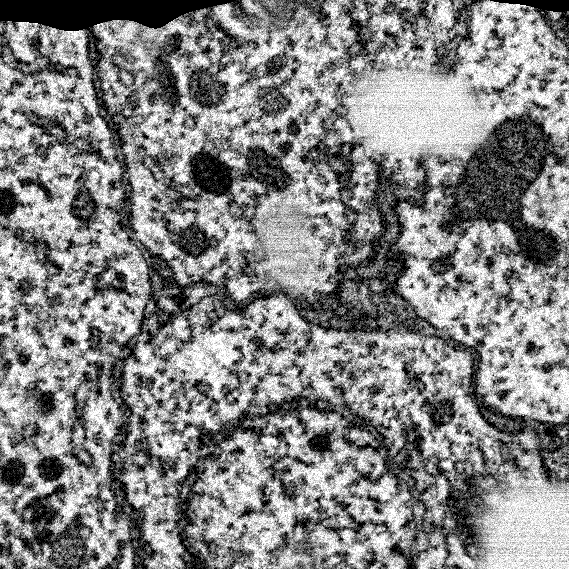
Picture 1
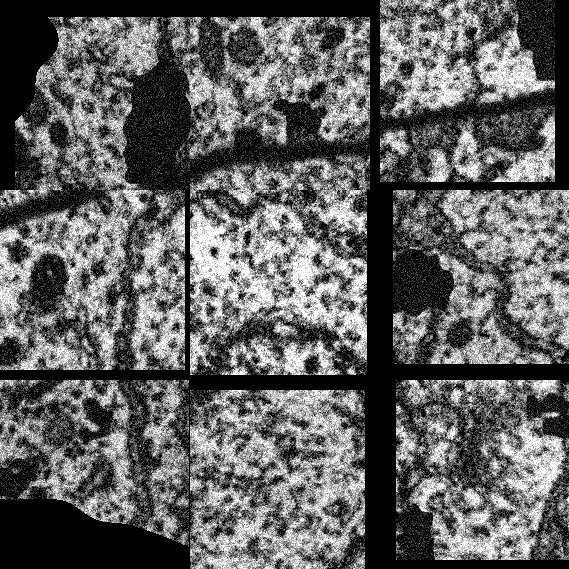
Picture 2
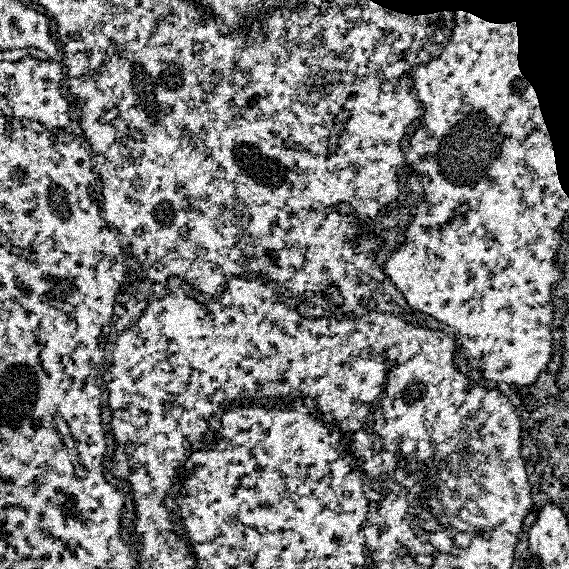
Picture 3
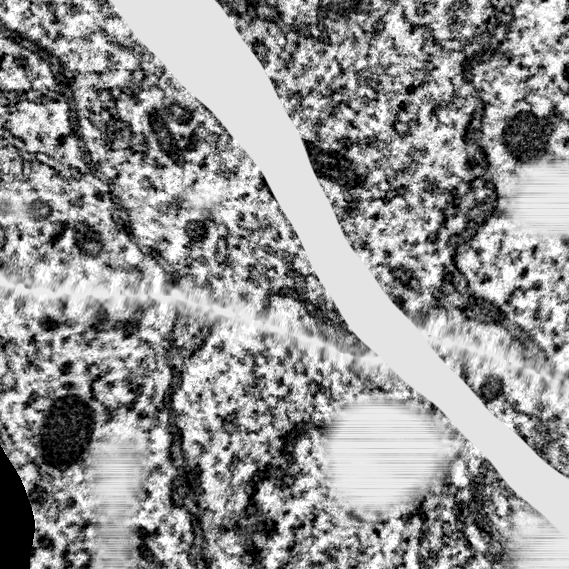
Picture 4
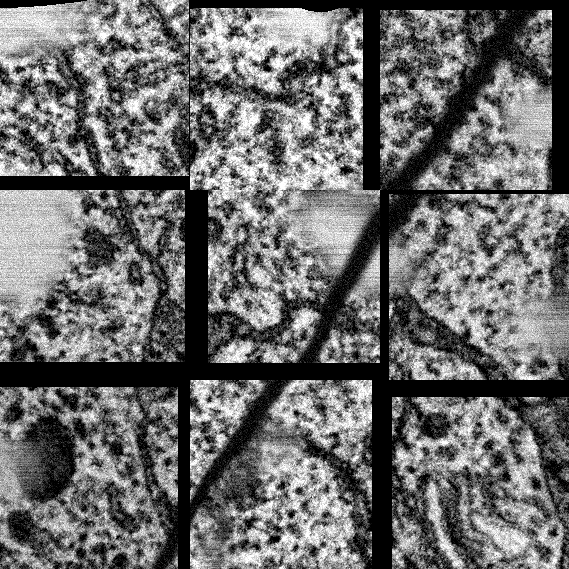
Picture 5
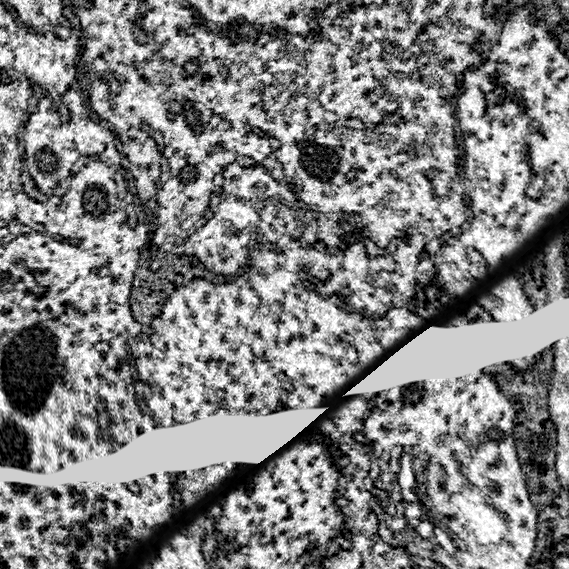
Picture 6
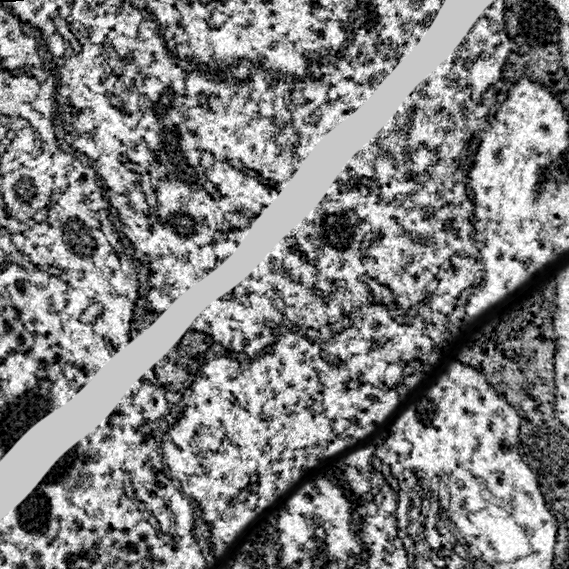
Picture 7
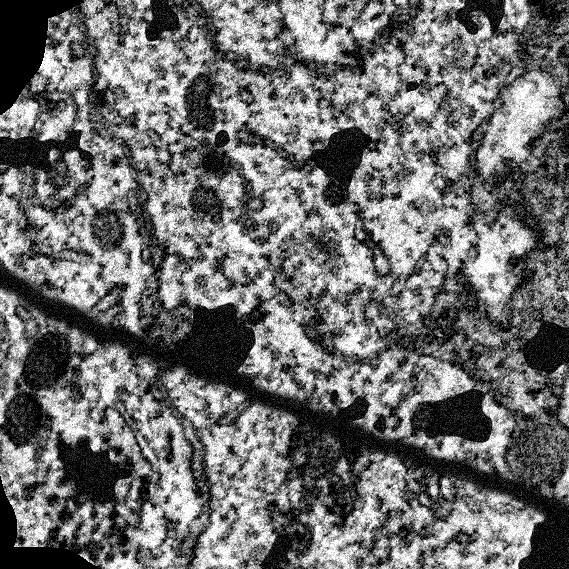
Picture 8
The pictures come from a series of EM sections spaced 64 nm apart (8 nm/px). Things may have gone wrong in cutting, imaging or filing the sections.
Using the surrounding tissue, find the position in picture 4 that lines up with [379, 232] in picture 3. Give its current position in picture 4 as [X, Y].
[443, 220]

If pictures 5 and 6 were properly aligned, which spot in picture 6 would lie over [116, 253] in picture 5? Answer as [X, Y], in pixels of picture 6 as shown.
[110, 200]

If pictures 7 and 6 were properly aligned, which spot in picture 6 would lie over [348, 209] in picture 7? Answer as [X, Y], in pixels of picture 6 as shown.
[333, 144]

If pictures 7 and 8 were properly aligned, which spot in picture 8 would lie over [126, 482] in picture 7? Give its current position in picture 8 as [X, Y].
[117, 395]

